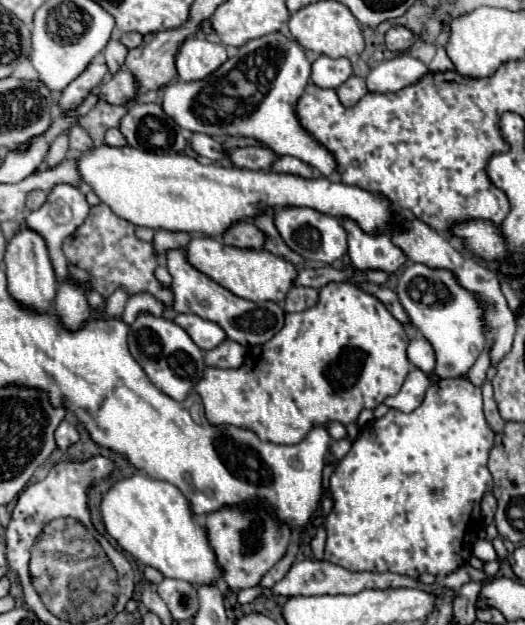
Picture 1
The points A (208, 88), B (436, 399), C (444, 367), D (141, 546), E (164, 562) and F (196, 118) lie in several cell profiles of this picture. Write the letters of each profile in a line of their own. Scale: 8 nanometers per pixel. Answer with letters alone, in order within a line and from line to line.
A F
B
C
D E

